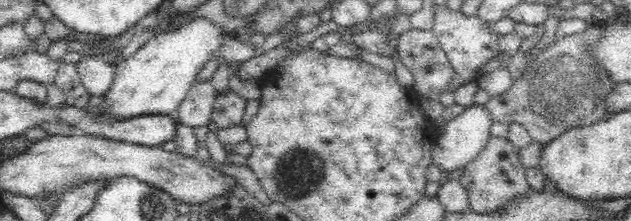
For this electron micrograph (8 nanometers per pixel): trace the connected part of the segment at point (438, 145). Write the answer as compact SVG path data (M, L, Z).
M476 104L465 107L460 115L448 119L448 123L444 123L442 131L439 132L433 143L433 164L438 166L441 171L446 172L466 166L469 161L478 157L482 148L489 142L492 122L493 119L490 117L489 111L483 105Z

